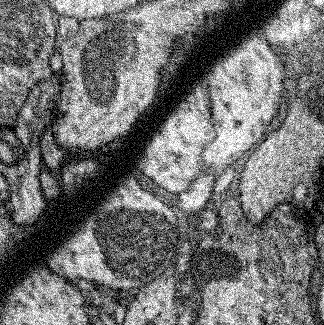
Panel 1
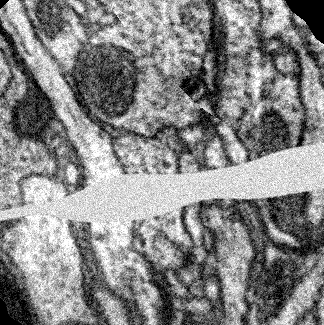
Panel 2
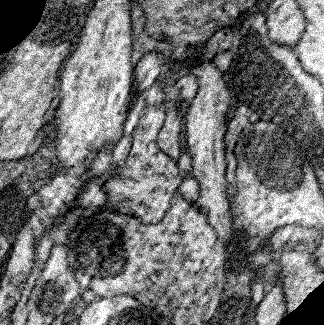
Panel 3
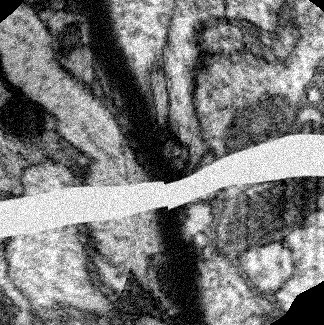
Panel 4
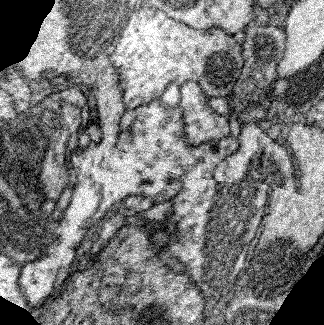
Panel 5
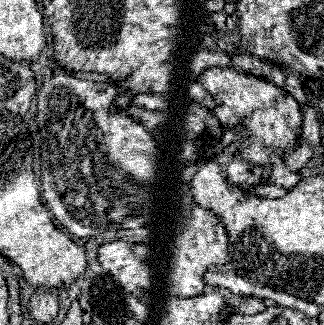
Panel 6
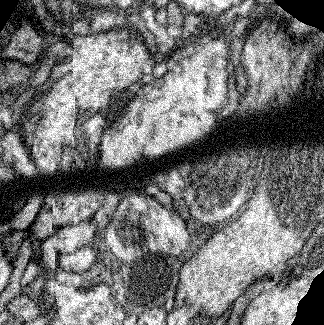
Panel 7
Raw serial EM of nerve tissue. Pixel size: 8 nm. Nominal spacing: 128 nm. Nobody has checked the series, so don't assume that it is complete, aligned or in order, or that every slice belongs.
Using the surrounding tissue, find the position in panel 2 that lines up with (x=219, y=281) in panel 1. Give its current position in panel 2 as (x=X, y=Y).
(x=25, y=101)

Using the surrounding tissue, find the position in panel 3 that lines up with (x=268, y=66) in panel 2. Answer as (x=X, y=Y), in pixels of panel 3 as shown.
(x=281, y=228)

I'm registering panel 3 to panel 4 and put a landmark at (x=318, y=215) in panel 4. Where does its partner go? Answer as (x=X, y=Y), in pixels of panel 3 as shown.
(x=323, y=86)

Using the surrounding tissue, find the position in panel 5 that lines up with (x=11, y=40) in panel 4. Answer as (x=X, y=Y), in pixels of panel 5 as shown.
(x=323, y=6)

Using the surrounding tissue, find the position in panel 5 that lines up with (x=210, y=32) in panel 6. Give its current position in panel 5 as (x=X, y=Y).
(x=17, y=222)

